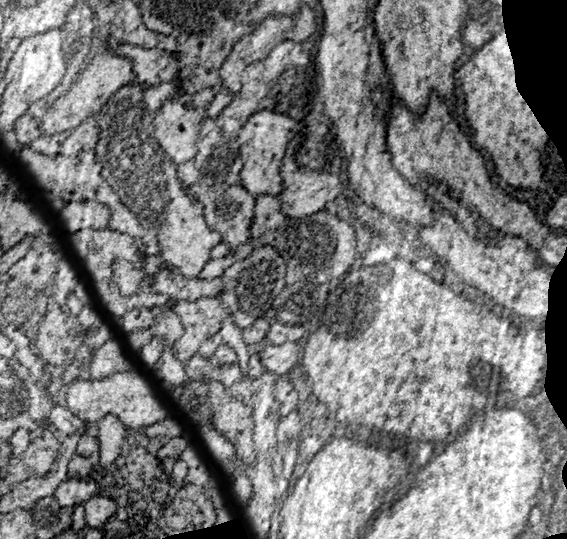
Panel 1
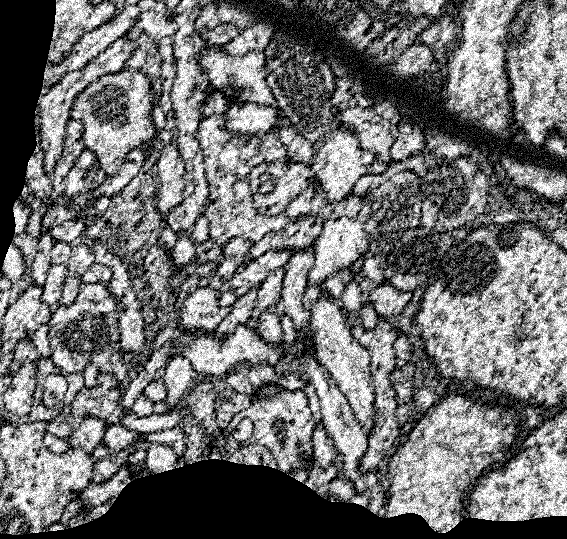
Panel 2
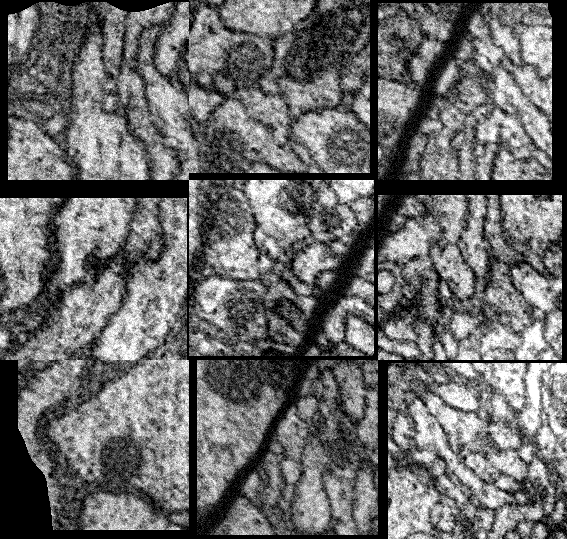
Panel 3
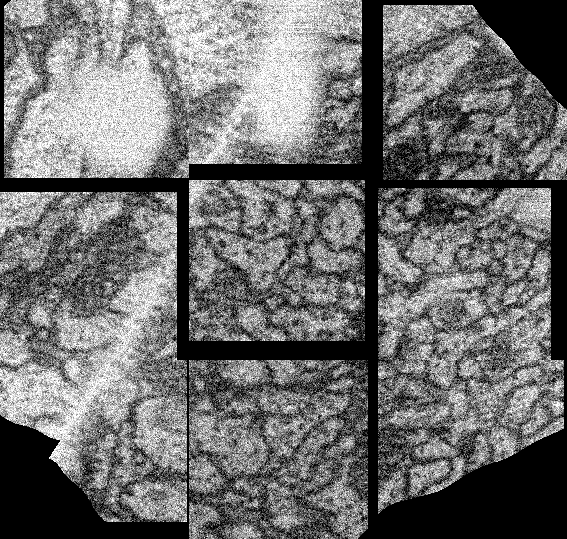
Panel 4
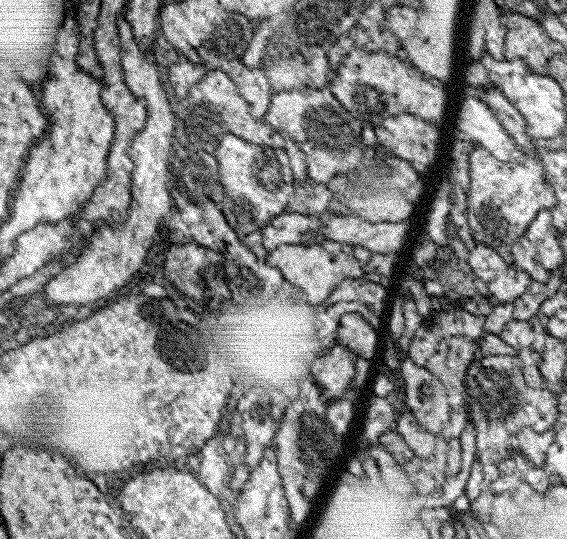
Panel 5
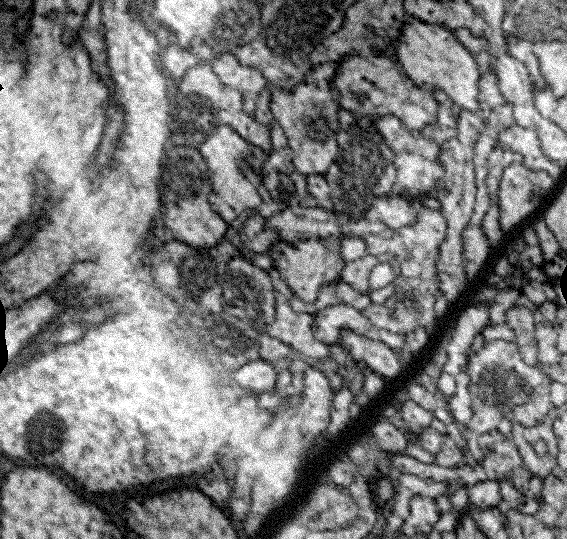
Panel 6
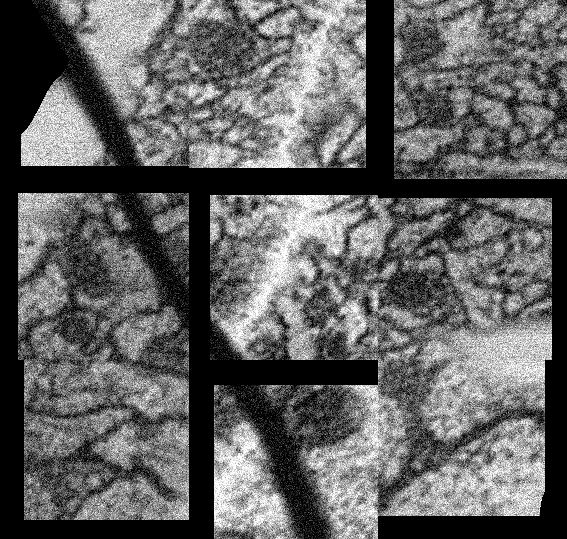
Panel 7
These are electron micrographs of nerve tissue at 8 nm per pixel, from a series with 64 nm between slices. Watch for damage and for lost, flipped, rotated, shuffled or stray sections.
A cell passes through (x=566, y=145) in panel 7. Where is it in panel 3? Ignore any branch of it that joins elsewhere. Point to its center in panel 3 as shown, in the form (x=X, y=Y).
(x=483, y=524)

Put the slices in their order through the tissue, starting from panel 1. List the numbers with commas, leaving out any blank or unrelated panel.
1, 2, 6, 3, 5, 4, 7

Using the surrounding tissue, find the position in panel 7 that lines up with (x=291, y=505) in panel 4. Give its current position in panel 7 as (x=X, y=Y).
(x=158, y=70)

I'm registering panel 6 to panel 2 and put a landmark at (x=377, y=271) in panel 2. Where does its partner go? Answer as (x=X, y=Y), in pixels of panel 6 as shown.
(x=262, y=355)

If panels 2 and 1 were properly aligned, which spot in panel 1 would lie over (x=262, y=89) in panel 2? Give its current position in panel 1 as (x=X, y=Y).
(x=97, y=184)

